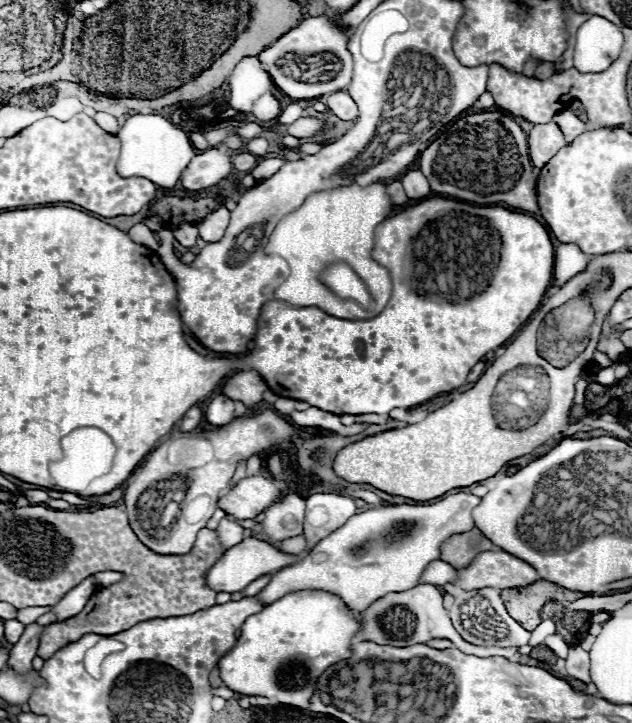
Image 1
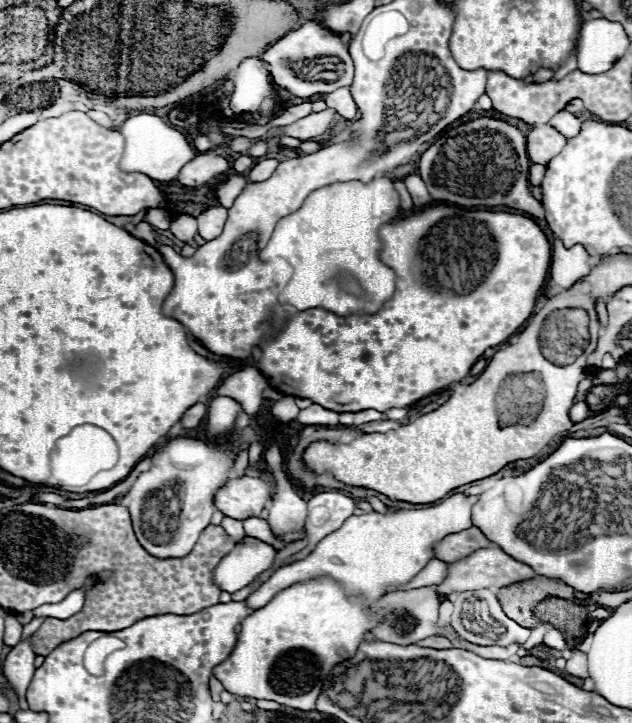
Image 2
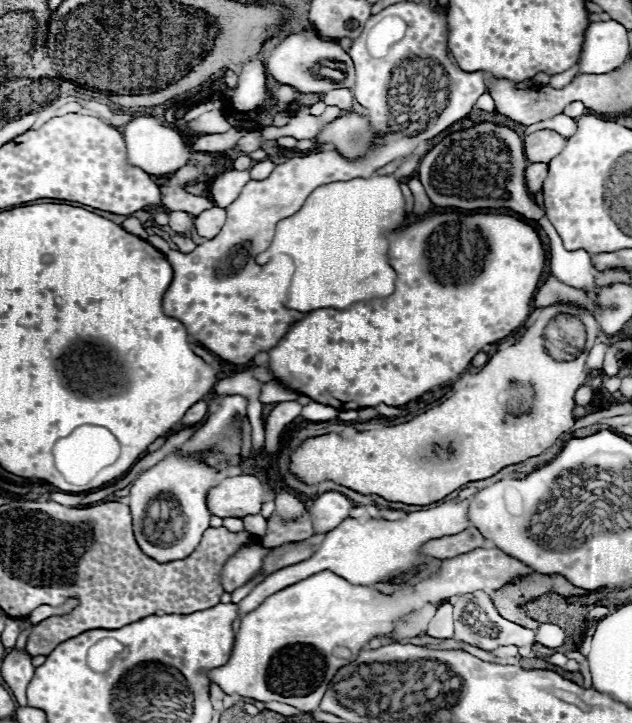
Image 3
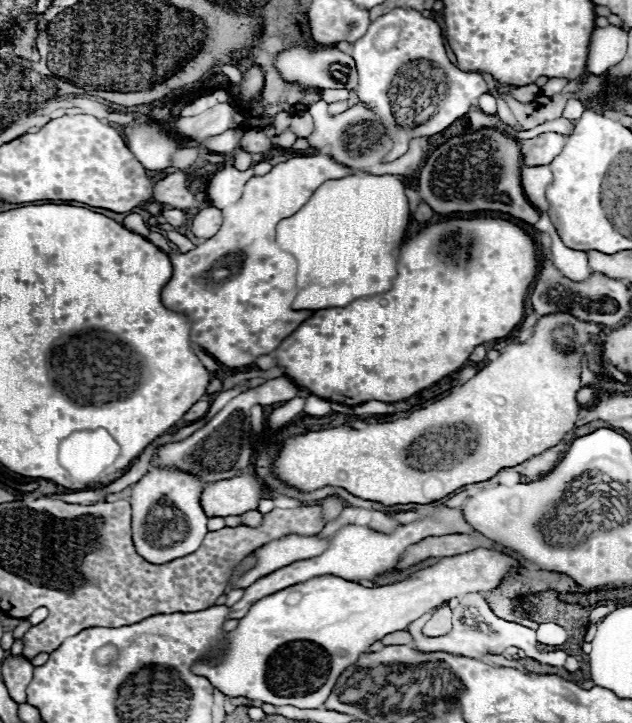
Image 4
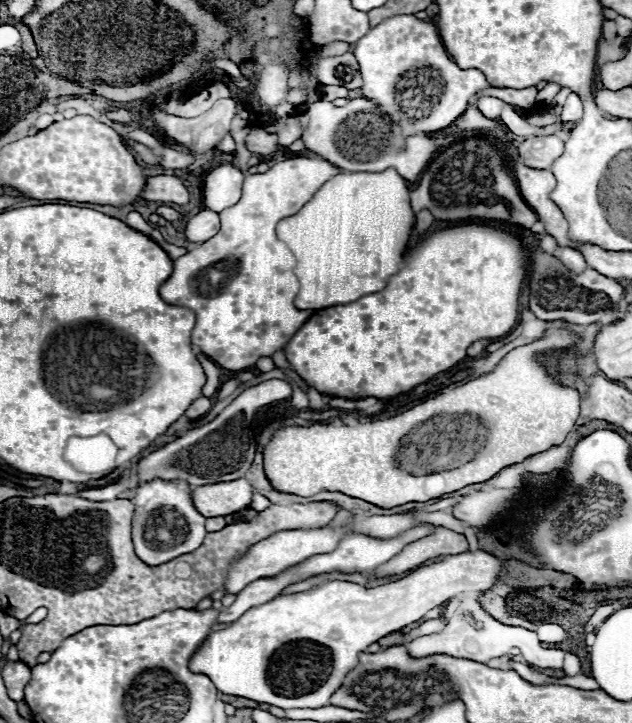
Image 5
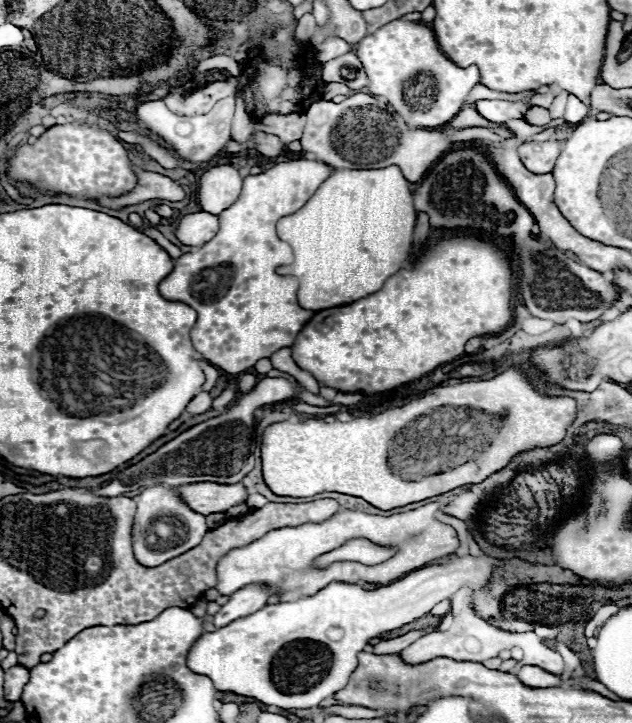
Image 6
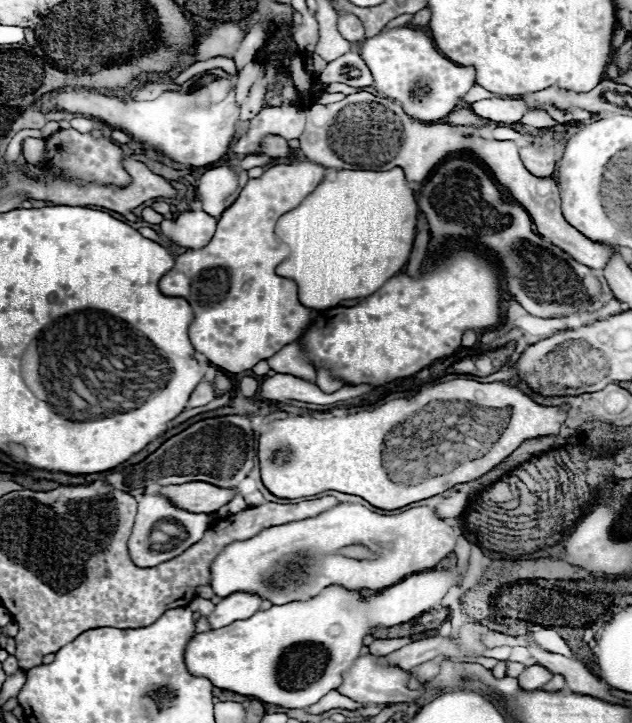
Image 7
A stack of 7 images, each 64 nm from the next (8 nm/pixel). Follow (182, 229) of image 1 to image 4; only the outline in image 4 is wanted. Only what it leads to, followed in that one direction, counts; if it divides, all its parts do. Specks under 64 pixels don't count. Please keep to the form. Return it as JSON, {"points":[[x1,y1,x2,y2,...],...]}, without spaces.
{"points":[[164,208,160,214,162,214,162,216,166,218,166,222,172,224,174,228,186,224,186,214,184,214,182,210,176,210,176,208]]}

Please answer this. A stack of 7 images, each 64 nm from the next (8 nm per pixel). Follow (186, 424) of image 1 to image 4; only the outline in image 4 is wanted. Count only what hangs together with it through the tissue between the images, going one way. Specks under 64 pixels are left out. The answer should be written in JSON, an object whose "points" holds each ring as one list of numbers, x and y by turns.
{"points":[[202,398,202,400,198,400,198,402,184,414,184,420,188,420,188,422,200,420,200,418,208,412,208,408,210,408,210,402,208,402,206,398]]}

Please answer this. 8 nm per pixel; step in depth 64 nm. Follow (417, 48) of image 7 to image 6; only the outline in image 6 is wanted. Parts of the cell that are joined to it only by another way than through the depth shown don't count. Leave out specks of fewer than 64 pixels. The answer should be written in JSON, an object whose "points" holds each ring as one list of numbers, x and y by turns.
{"points":[[392,20,390,24,382,26,378,32,374,32,374,34,366,36,364,40,360,40,358,48,356,48,356,54,362,60,364,70,370,78,370,84,368,84,370,94,380,96,382,100,386,100,388,106,396,108,402,114,402,118,406,120,406,124,410,124,412,128,438,128,438,126,446,124,448,120,452,120,460,112,468,92,476,84,480,84,478,68,476,66,468,66,468,68,456,66,438,48,434,32,428,26,420,24,420,22]]}

